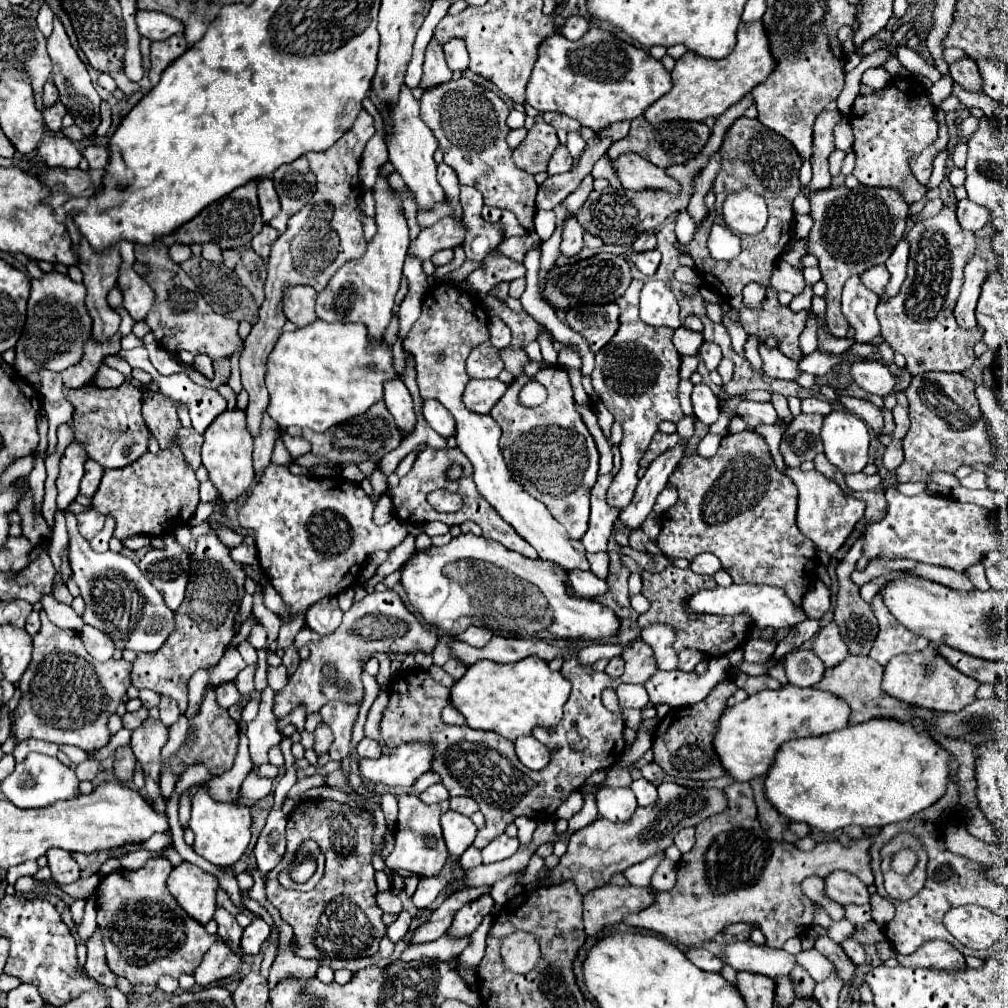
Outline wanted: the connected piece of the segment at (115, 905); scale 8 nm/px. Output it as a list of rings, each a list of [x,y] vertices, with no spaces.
[[[154,856],[140,870],[108,874],[96,888],[98,926],[102,926],[102,942],[106,942],[106,958],[110,962],[110,968],[114,970],[114,974],[124,976],[126,980],[138,986],[156,986],[162,974],[174,978],[180,978],[180,974],[194,974],[194,968],[202,962],[206,950],[216,940],[220,940],[218,936],[206,934],[204,926],[194,922],[194,918],[190,918],[172,898],[172,894],[166,888],[166,878],[170,876],[172,868],[174,866],[166,858]]]

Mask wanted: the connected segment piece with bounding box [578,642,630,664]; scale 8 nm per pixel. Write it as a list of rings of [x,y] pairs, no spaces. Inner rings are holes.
[[[630,642],[626,644],[590,644],[586,648],[582,648],[580,660],[586,664],[594,664],[600,658],[614,658],[614,656],[622,656],[622,650],[626,650],[626,646],[630,646]]]

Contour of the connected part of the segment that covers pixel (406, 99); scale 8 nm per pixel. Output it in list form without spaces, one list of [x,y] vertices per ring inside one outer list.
[[[402,86],[400,100],[394,106],[394,110],[390,110],[390,118],[392,118],[392,124],[394,124],[394,130],[392,130],[390,138],[388,138],[390,162],[400,172],[406,186],[412,190],[412,194],[416,198],[416,204],[422,210],[430,210],[434,204],[446,200],[444,190],[436,180],[436,162],[432,158],[434,150],[438,148],[438,142],[436,142],[432,130],[422,122],[422,118],[420,118],[420,102],[412,96],[408,86]]]

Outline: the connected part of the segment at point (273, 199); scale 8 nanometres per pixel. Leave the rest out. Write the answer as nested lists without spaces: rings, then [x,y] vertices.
[[[258,178],[256,182],[258,182],[258,204],[260,204],[260,210],[262,210],[262,218],[264,218],[264,222],[268,222],[280,210],[278,194],[276,194],[270,178]]]

